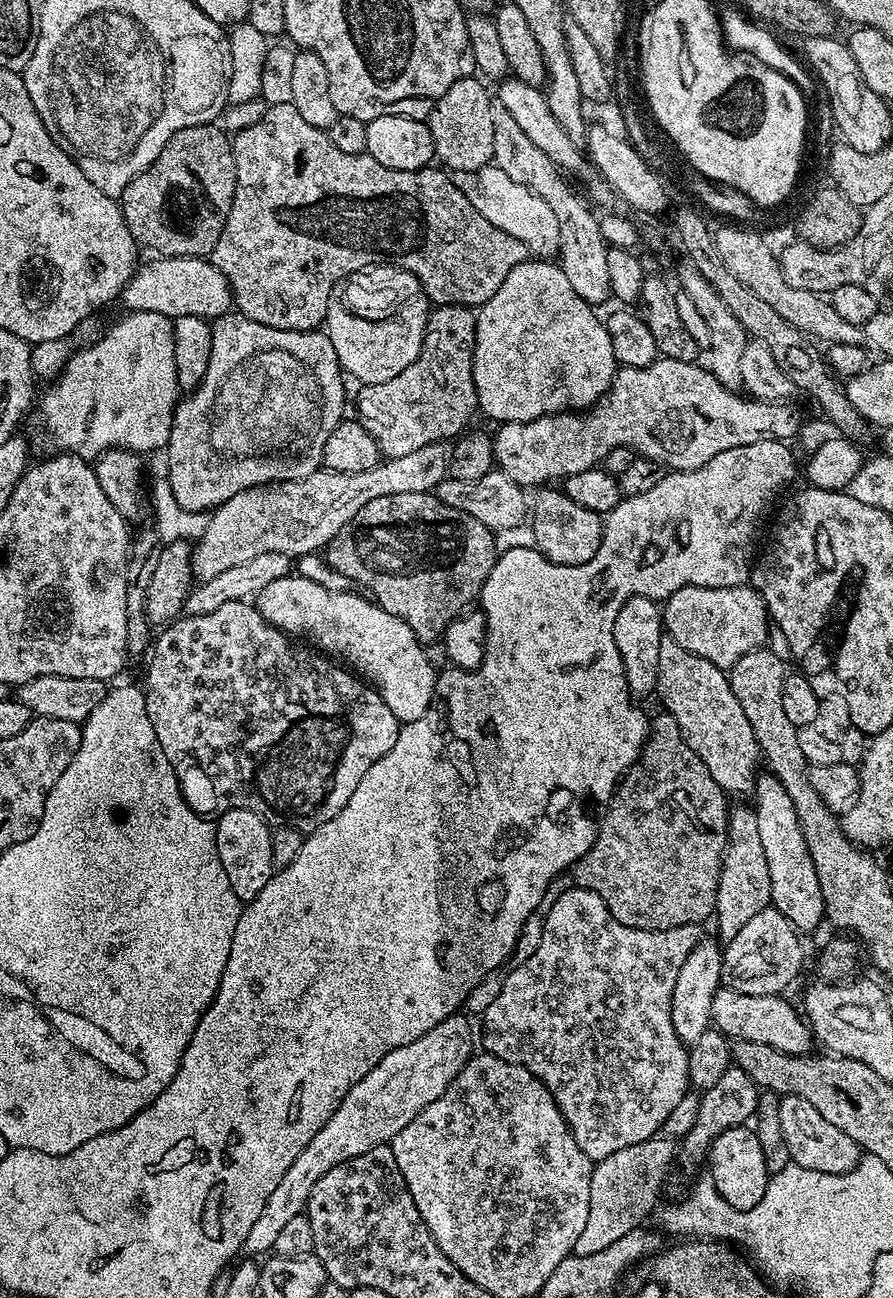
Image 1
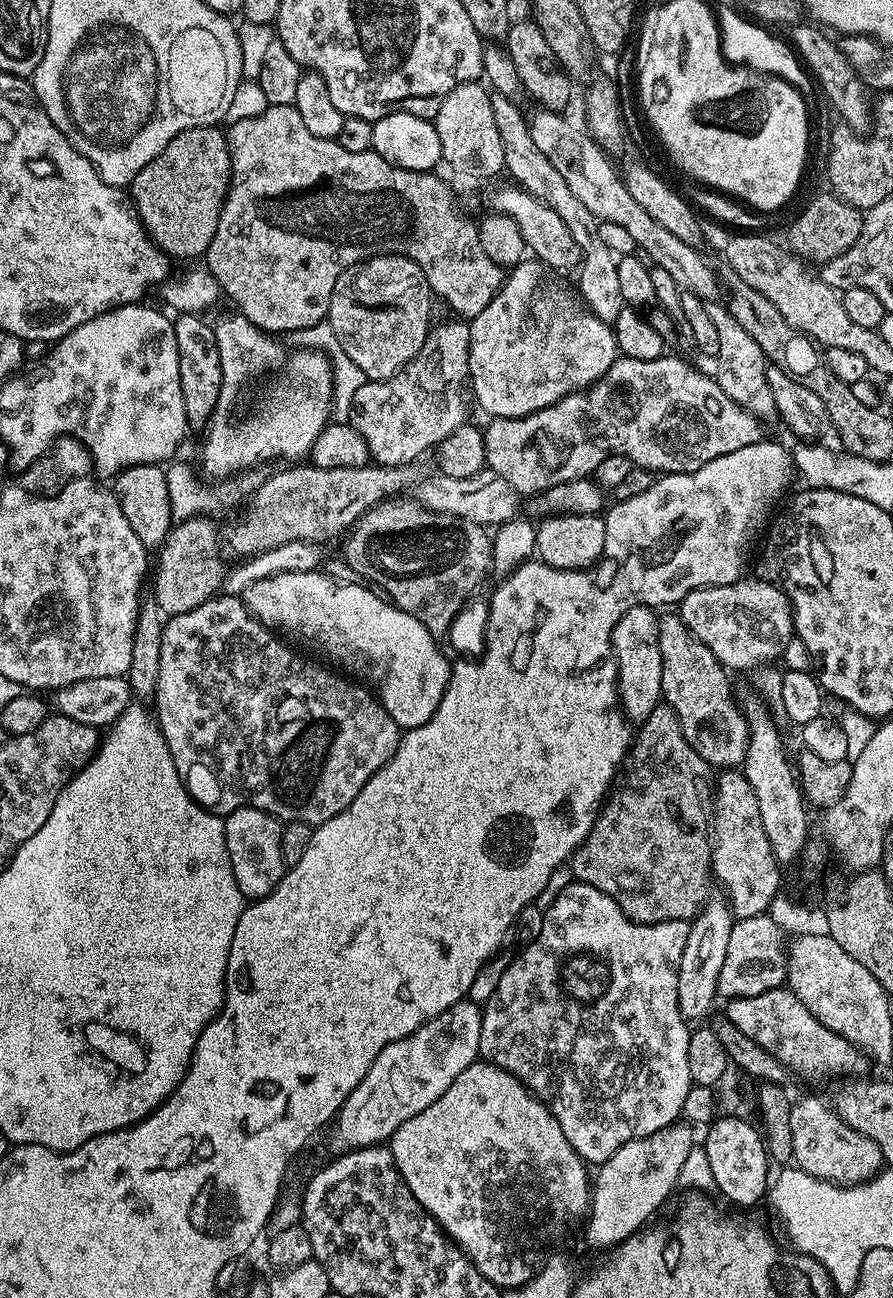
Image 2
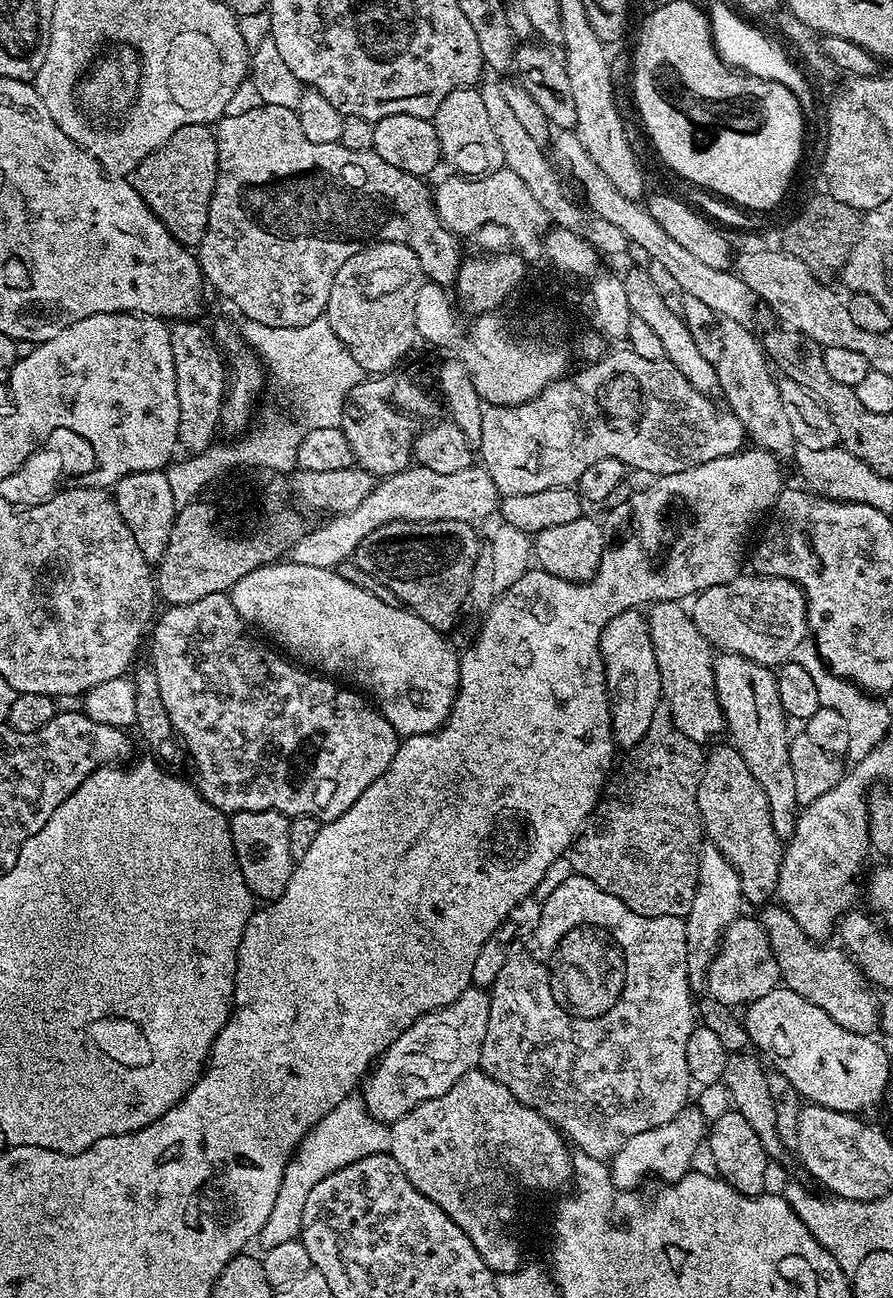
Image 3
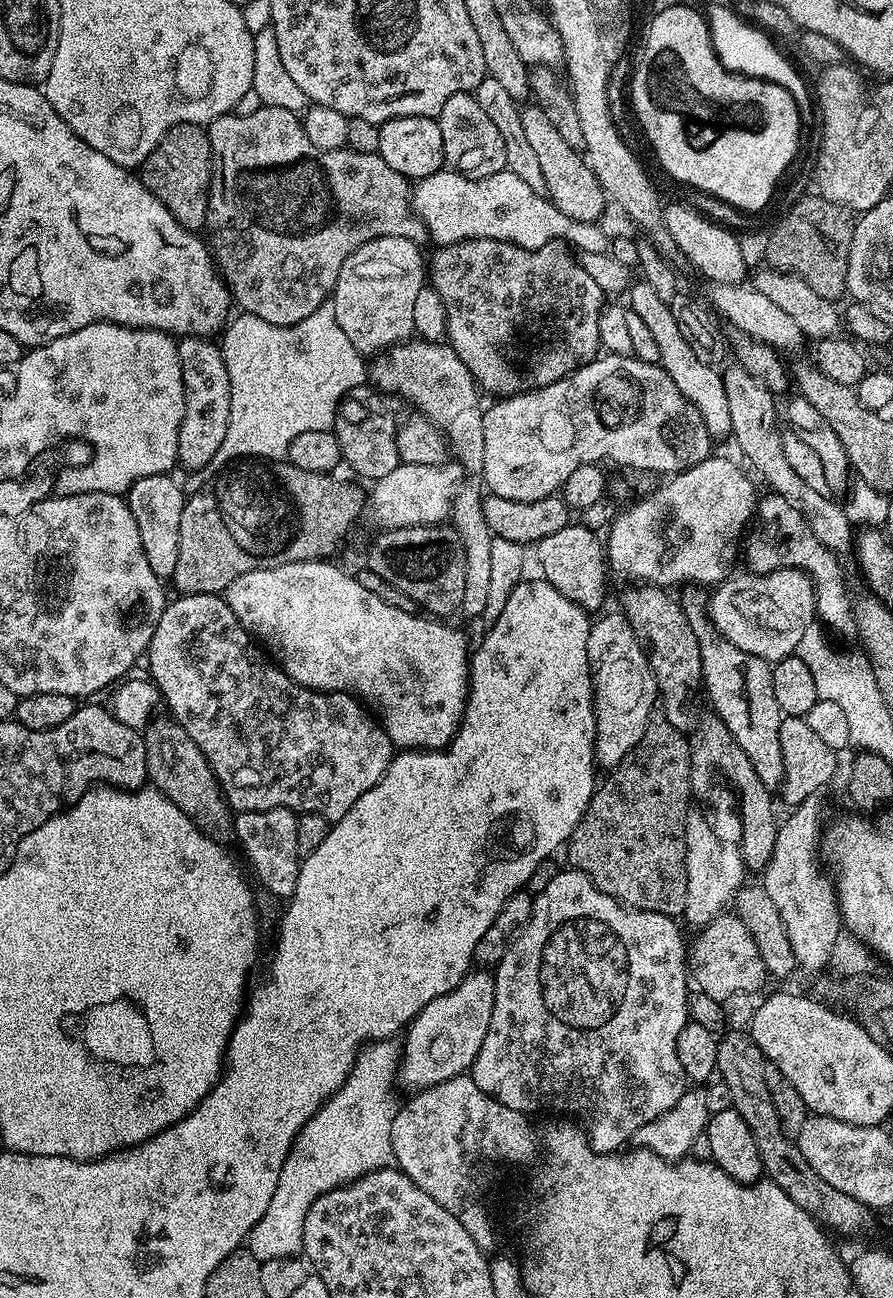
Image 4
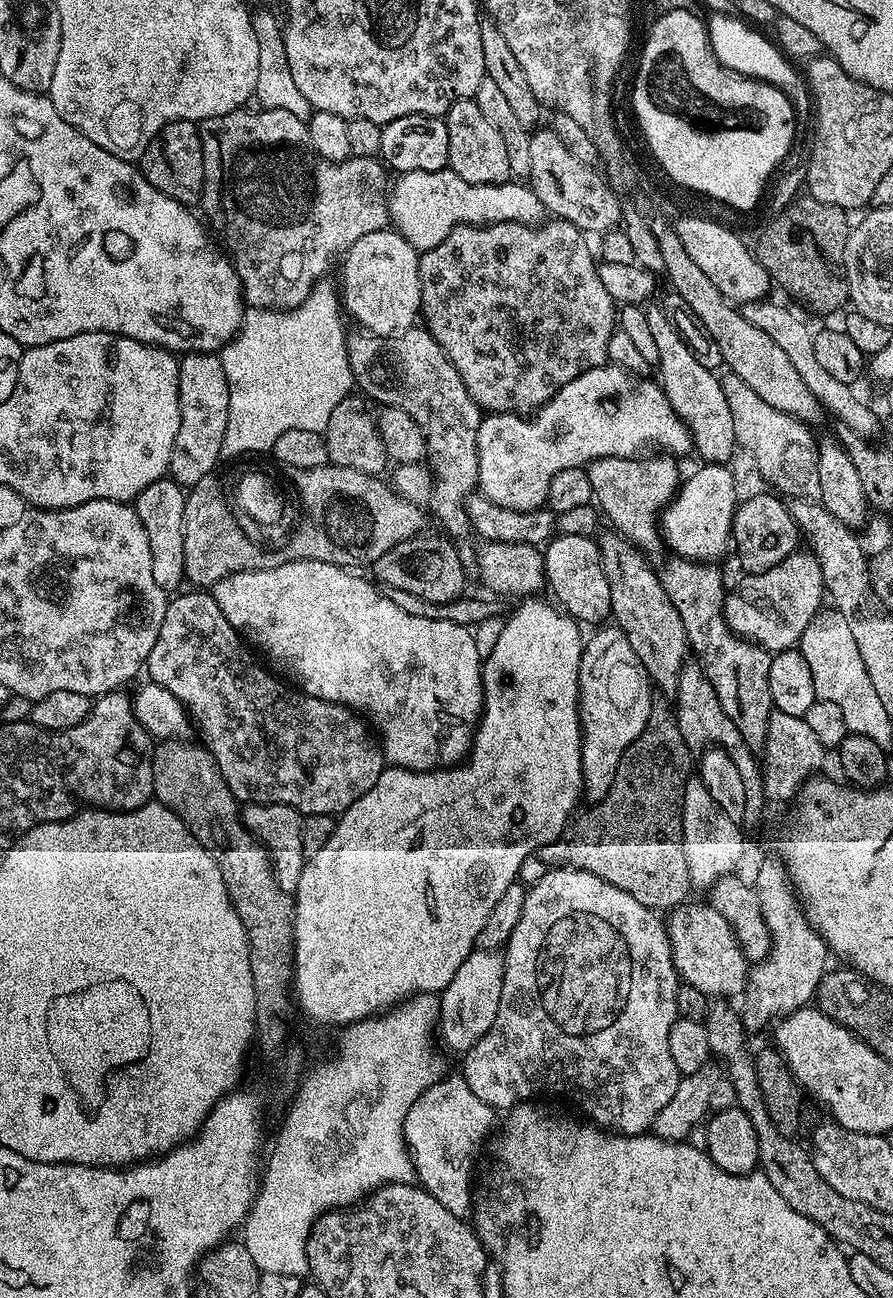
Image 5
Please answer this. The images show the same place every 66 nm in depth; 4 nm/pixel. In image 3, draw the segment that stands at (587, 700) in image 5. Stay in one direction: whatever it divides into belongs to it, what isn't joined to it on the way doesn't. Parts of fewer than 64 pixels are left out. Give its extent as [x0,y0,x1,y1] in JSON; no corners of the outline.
[600,608,662,750]

